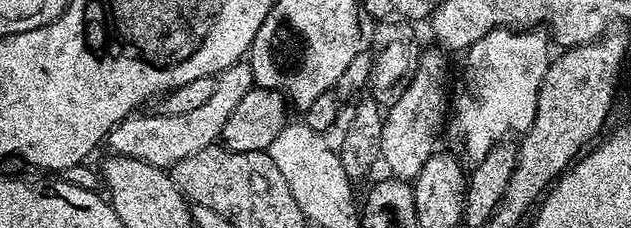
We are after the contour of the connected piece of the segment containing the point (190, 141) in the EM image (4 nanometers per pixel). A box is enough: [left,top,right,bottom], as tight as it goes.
[104,62,255,169]

